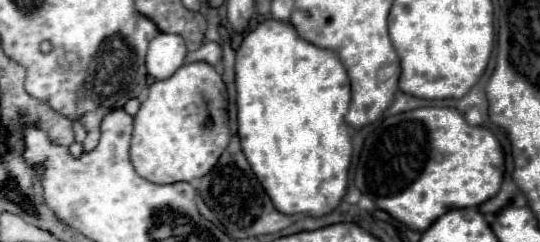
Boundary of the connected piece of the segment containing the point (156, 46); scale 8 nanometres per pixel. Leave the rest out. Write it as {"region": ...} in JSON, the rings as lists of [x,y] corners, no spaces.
{"region":[[[160,32],[148,46],[148,54],[146,54],[148,74],[156,80],[170,78],[184,64],[186,54],[188,50],[180,34]]]}

